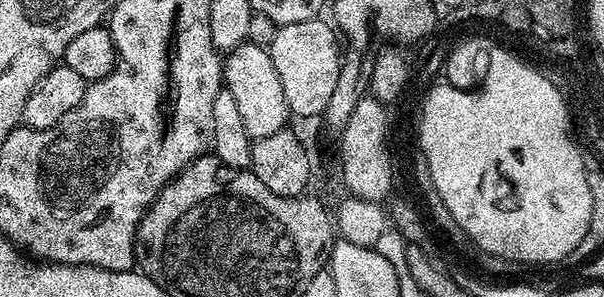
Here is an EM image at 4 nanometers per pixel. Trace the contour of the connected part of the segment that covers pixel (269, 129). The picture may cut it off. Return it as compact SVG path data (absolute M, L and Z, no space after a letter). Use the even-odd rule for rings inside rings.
M252 43L239 45L226 54L222 67L223 85L237 102L241 119L245 122L247 133L251 138L273 135L288 128L287 117L292 116L291 108L285 103L285 90L281 87L277 67L273 67L271 54L264 46Z

